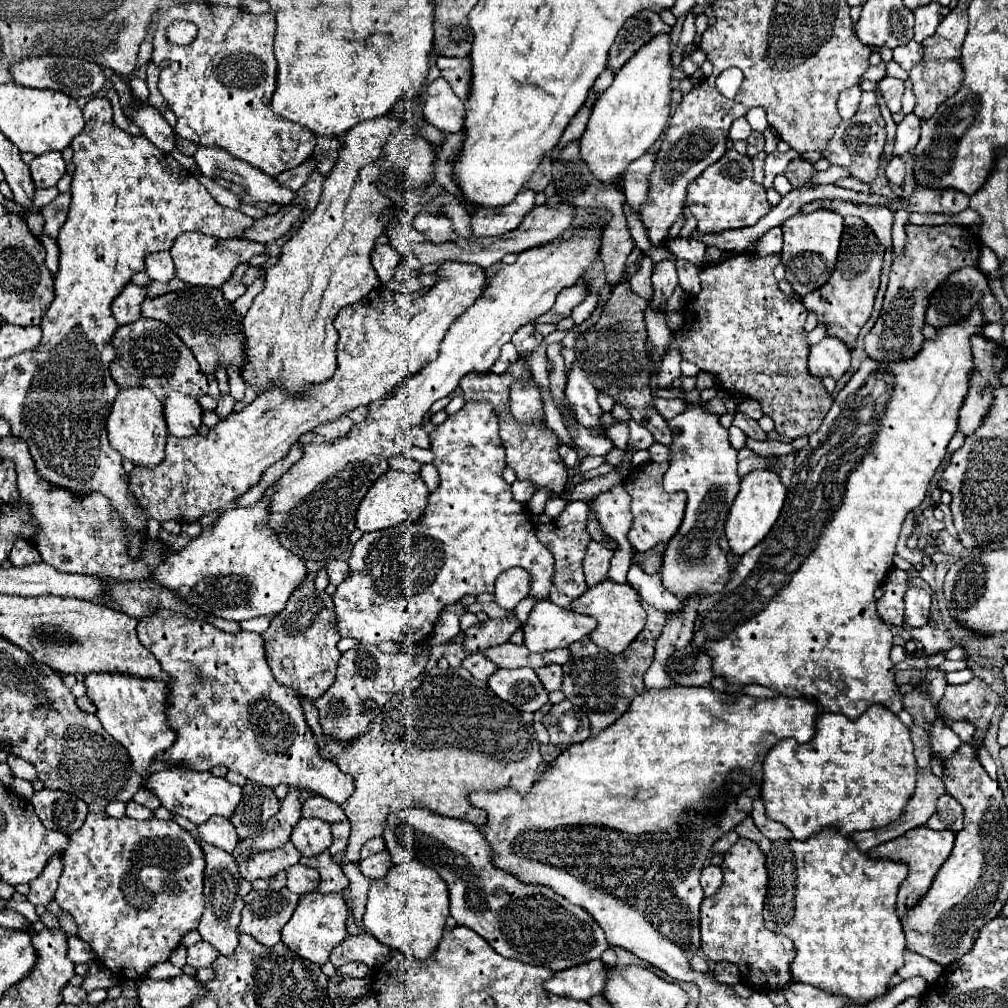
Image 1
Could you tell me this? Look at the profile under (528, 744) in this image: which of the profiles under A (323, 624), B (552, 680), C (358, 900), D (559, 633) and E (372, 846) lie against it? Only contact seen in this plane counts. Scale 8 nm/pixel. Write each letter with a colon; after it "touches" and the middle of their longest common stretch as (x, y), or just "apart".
A: touches (308, 698)
B: apart
C: touches (350, 861)
D: apart
E: touches (365, 842)

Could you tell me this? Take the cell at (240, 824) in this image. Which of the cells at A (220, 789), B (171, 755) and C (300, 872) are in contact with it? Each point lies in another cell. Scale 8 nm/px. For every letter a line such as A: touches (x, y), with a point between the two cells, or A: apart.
A: touches (239, 803)
B: touches (260, 784)
C: apart

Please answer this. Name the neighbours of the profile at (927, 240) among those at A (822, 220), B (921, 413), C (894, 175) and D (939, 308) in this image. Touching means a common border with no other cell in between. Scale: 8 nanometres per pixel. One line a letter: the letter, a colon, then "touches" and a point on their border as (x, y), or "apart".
A: apart
B: touches (897, 361)
C: apart
D: touches (941, 284)

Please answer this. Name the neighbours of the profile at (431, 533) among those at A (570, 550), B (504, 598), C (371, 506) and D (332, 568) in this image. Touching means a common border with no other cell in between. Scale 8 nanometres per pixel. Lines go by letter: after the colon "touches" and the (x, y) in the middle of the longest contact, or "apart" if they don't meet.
A: touches (553, 557)
B: touches (510, 569)
C: touches (402, 521)
D: touches (347, 573)

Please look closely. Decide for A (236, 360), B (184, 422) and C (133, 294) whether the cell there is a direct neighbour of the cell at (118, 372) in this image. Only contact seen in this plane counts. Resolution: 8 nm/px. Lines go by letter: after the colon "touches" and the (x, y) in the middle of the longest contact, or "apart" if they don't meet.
A: touches (180, 338)
B: touches (181, 393)
C: touches (131, 322)

